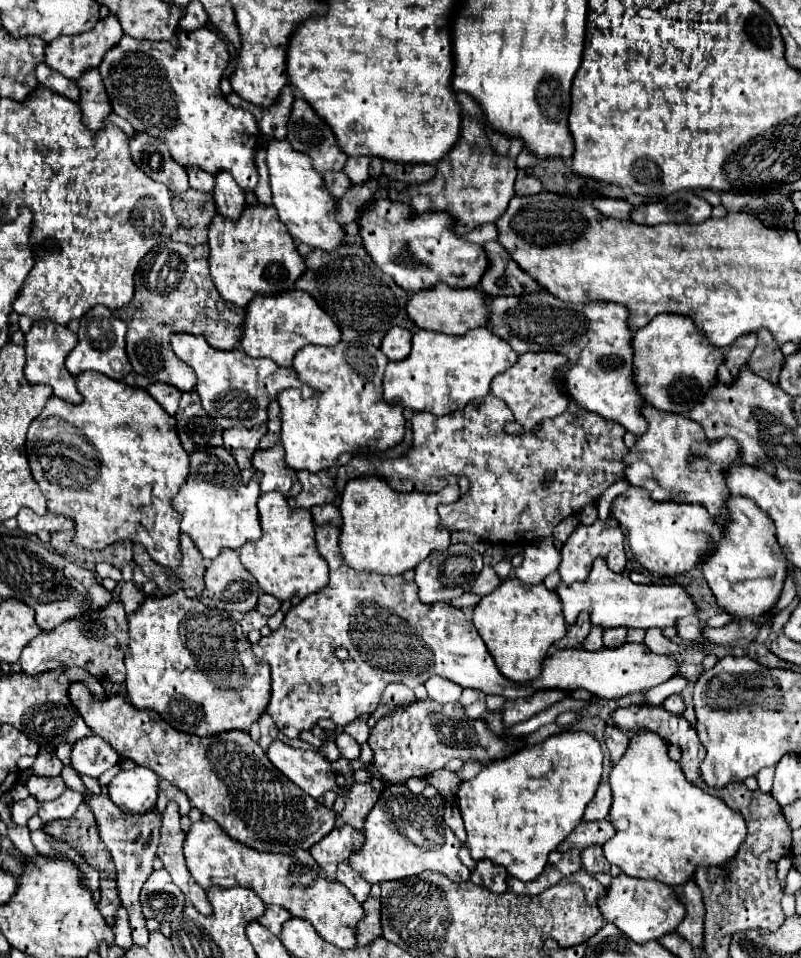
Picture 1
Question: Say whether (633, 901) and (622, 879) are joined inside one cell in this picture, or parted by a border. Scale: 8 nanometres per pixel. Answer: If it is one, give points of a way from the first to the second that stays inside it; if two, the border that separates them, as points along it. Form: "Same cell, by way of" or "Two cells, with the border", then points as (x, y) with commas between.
Same cell, by way of (618, 896)

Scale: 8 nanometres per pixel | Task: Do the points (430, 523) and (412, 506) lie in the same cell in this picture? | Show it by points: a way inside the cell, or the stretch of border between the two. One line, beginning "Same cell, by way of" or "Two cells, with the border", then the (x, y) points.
Same cell, by way of (420, 514)

